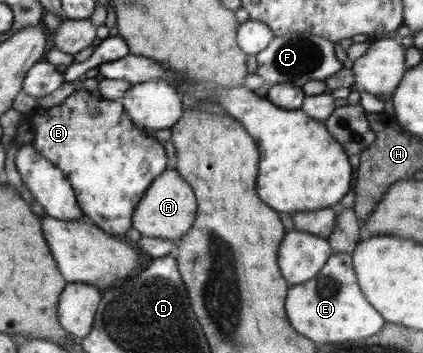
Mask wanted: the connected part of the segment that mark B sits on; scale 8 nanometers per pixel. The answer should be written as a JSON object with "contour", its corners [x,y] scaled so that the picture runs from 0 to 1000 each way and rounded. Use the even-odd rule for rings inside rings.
{"contour":[[[203,252],[175,258],[149,283],[147,295],[118,306],[87,306],[66,329],[80,360],[76,408],[113,453],[147,479],[165,521],[180,533],[184,572],[199,595],[199,612],[270,669],[303,657],[314,637],[312,606],[322,578],[340,561],[343,544],[362,521],[362,510],[392,482],[392,425],[374,394],[340,380],[336,363],[317,351],[305,320],[293,317],[293,297],[270,283],[239,280]]]}

